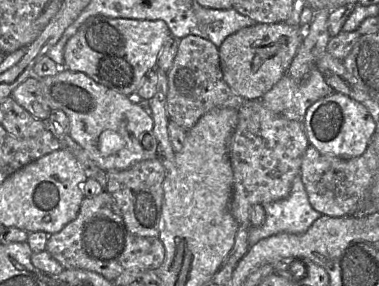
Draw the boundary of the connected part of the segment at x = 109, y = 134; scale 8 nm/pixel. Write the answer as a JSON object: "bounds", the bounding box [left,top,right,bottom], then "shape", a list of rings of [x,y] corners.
{"bounds":[41,67,158,170],"shape":[[[59,67],[54,76],[41,78],[42,94],[51,110],[62,110],[70,121],[71,138],[77,142],[101,169],[125,170],[142,160],[154,159],[157,156],[158,142],[154,137],[152,116],[139,104],[132,102],[128,96],[111,90],[95,82],[85,73]]]}

